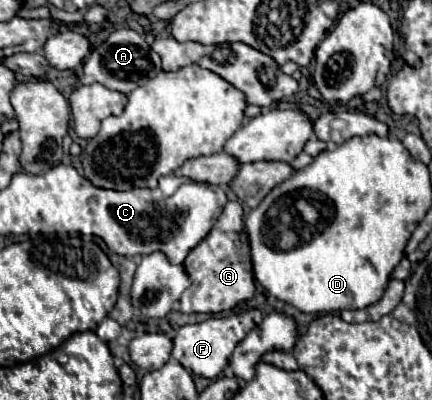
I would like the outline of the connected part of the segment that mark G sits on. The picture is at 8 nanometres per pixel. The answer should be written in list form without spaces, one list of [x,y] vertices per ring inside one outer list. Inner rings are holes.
[[[227,201],[219,221],[211,233],[187,255],[183,263],[191,277],[191,287],[183,291],[179,301],[181,313],[221,313],[233,309],[239,301],[247,301],[255,295],[253,265],[249,253],[249,237],[243,225],[243,207],[239,201]]]

